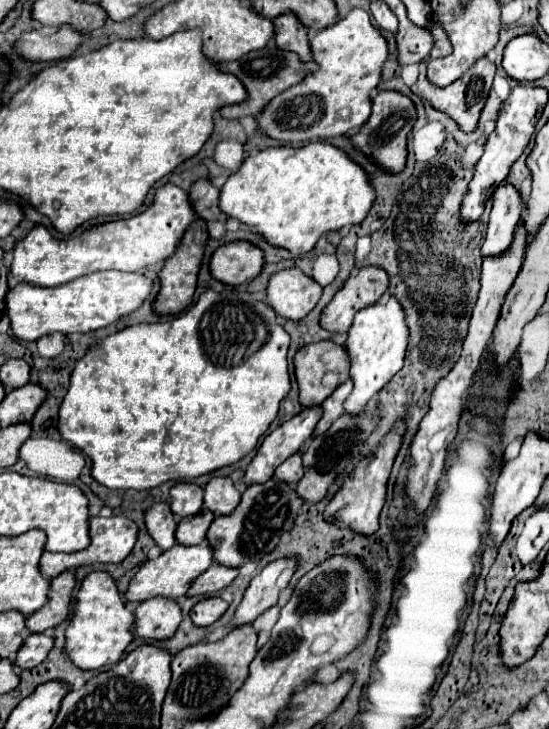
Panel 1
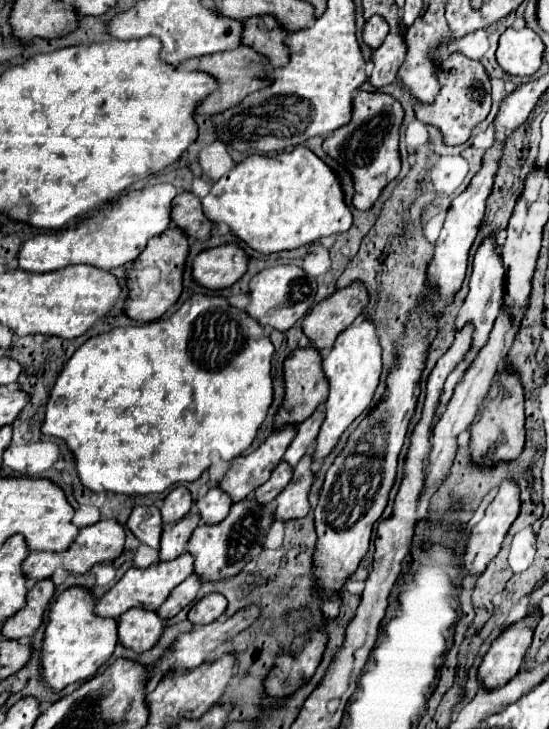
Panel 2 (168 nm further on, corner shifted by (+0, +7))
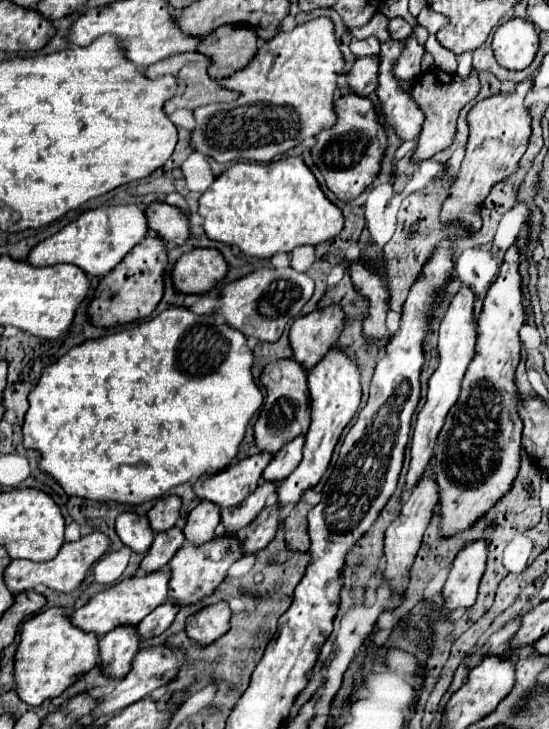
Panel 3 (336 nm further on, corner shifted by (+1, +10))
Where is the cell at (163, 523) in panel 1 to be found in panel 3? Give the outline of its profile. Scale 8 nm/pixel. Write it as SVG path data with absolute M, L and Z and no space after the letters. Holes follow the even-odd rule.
M123 512L117 518L117 534L123 540L125 546L129 546L135 552L147 552L153 542L153 530L149 526L147 516L137 512Z

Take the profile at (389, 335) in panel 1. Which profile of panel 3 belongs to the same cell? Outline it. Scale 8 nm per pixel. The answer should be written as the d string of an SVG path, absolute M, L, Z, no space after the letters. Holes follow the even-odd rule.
M331 348L323 360L309 370L309 394L311 394L311 432L307 432L303 446L301 464L279 484L277 502L281 506L295 504L303 490L315 486L325 474L333 448L343 432L343 428L357 414L361 404L361 368L353 356L351 348Z

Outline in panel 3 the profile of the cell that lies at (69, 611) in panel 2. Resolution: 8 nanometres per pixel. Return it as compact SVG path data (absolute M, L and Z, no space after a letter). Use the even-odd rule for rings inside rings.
M49 608L23 624L21 642L15 654L15 678L19 696L31 706L39 706L47 698L59 696L79 676L89 672L99 660L99 636L71 624L65 608Z

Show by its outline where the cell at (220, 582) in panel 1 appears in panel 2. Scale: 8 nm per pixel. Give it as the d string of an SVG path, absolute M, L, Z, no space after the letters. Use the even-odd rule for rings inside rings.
M194 573L186 581L182 581L172 591L172 595L164 601L164 607L160 607L160 611L158 611L160 619L168 621L168 619L176 617L186 605L190 605L196 599L196 593L198 593L200 585L202 585L202 579L198 579L198 575L194 575Z

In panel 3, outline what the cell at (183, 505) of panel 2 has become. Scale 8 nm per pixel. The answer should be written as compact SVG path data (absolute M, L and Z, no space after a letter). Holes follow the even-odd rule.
M175 494L161 498L161 500L147 512L149 522L151 522L151 528L153 528L155 532L171 528L171 526L177 522L177 518L179 518L181 504L183 504L181 498L175 496Z

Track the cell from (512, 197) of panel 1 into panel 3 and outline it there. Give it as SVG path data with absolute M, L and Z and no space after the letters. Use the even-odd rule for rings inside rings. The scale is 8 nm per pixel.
M461 286L461 290L451 300L447 314L441 320L441 326L439 326L439 358L441 360L439 360L439 366L437 366L435 374L429 380L427 402L421 408L421 412L417 414L415 436L411 440L411 466L409 466L409 472L407 472L405 492L409 492L417 484L419 476L425 472L429 460L433 458L433 442L435 442L435 438L439 436L439 432L445 424L445 416L447 416L449 408L457 402L467 366L475 358L475 344L477 344L477 316L475 316L475 310L473 310L475 300L477 300L475 292L469 286Z

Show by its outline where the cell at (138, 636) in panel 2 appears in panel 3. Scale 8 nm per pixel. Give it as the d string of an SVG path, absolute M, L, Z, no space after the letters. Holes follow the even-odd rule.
M123 624L103 636L99 644L99 664L105 668L105 674L123 678L131 670L139 644L139 632L133 624Z

